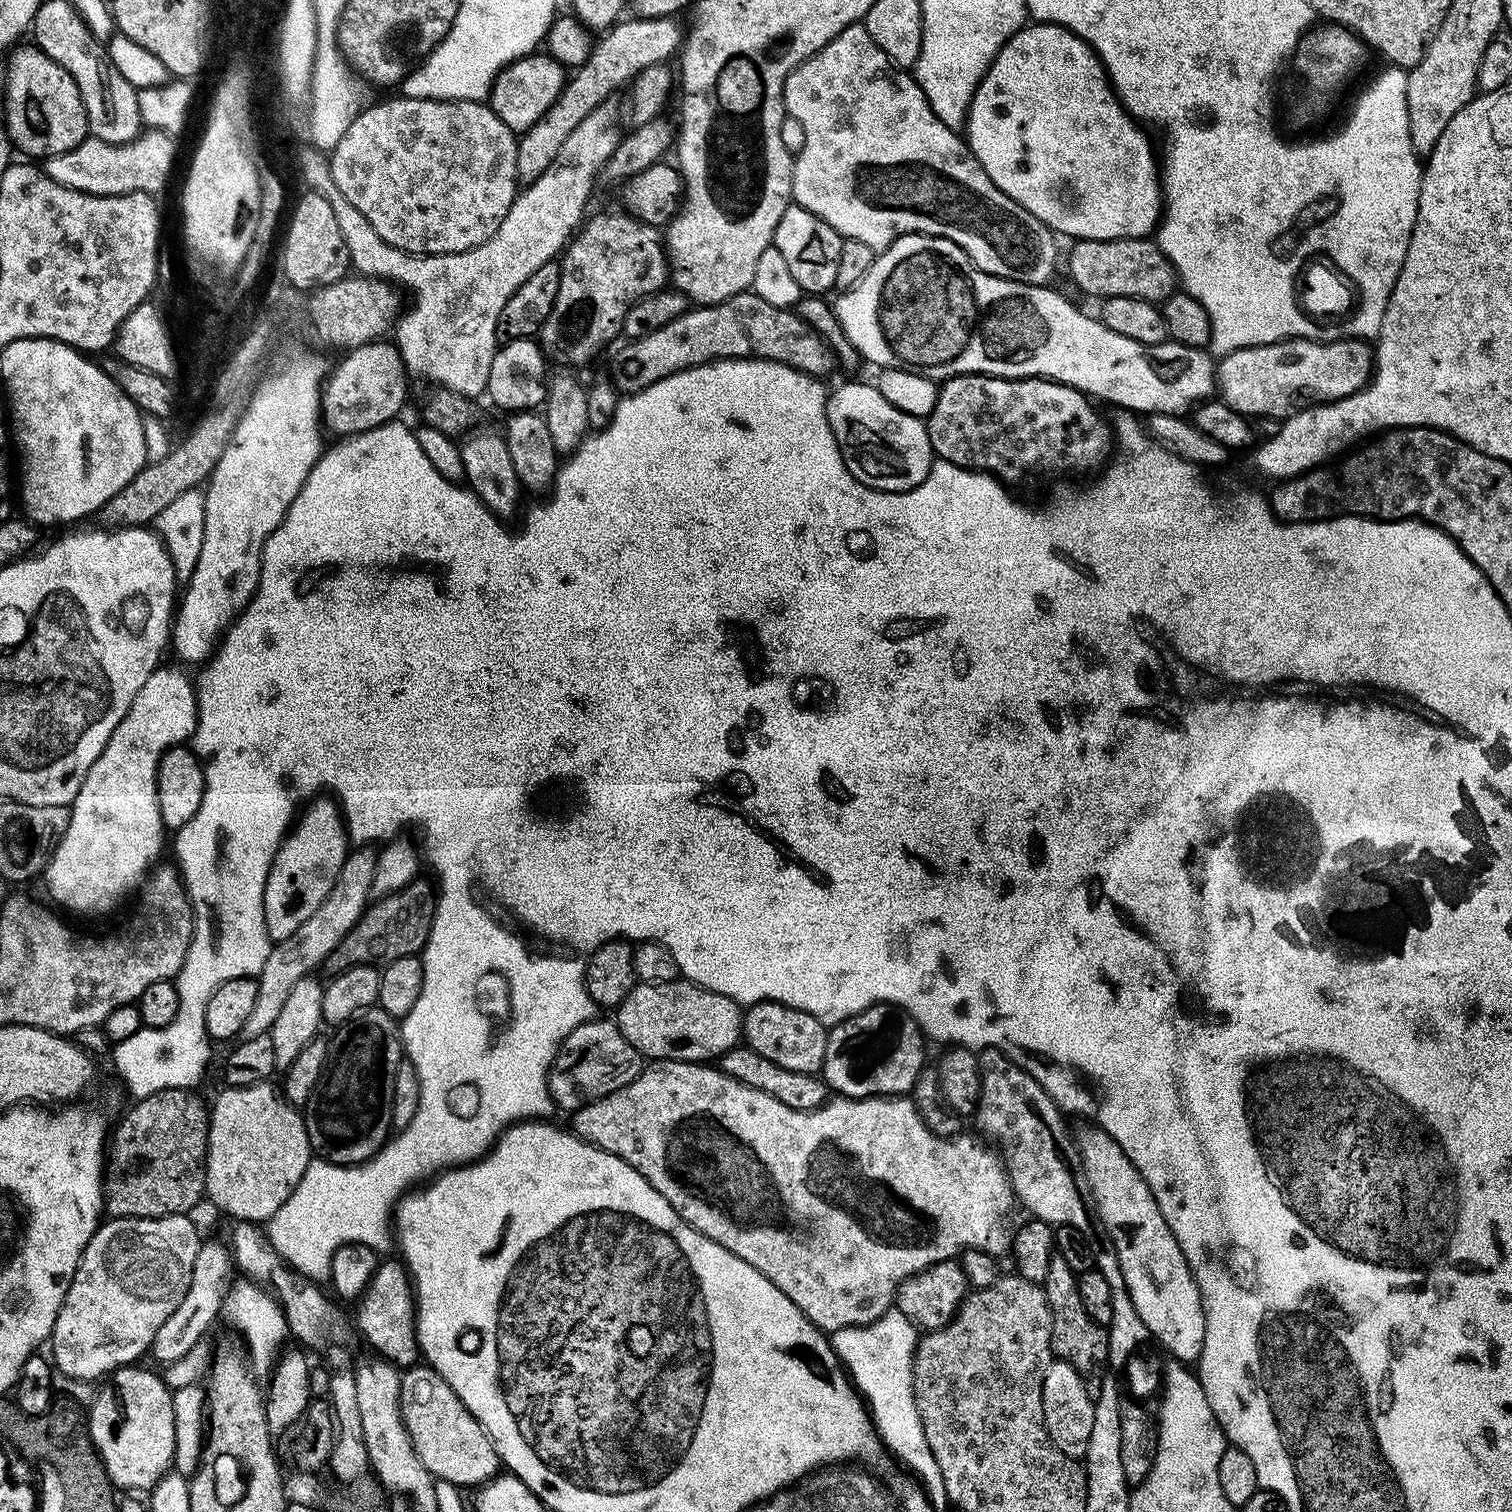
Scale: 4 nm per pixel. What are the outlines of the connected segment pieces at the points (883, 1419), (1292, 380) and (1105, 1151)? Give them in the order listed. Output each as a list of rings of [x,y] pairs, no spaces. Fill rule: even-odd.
[[[895,1306],[882,1313],[874,1322],[859,1328],[839,1328],[831,1333],[830,1345],[846,1369],[857,1393],[866,1405],[870,1419],[885,1449],[889,1448],[915,1477],[925,1496],[933,1505],[944,1504],[944,1479],[926,1446],[924,1427],[918,1418],[914,1395],[914,1355],[918,1330]]]
[[[1360,338],[1343,340],[1279,340],[1273,344],[1259,344],[1249,348],[1239,348],[1219,357],[1216,364],[1216,386],[1219,399],[1234,410],[1249,418],[1255,416],[1280,416],[1287,418],[1304,408],[1317,404],[1329,404],[1331,400],[1341,400],[1359,392],[1371,381],[1374,371],[1374,348],[1371,343]]]
[[[1084,1126],[1075,1137],[1076,1147],[1080,1150],[1080,1161],[1084,1167],[1086,1178],[1090,1182],[1090,1190],[1096,1199],[1096,1209],[1100,1221],[1108,1228],[1108,1237],[1112,1240],[1114,1250],[1118,1254],[1118,1262],[1122,1266],[1122,1278],[1126,1278],[1126,1286],[1130,1290],[1130,1298],[1134,1298],[1134,1306],[1138,1310],[1138,1318],[1146,1322],[1149,1337],[1157,1340],[1168,1351],[1169,1357],[1181,1362],[1199,1361],[1202,1354],[1202,1342],[1206,1338],[1206,1318],[1202,1310],[1202,1298],[1198,1286],[1192,1277],[1190,1266],[1170,1230],[1166,1226],[1166,1218],[1162,1218],[1162,1210],[1158,1210],[1158,1202],[1154,1194],[1150,1194],[1150,1186],[1142,1178],[1142,1174],[1126,1158],[1122,1146],[1110,1138],[1100,1128]]]

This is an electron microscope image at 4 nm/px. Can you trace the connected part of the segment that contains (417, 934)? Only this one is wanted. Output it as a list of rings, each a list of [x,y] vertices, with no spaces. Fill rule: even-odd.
[[[417,878],[394,894],[373,899],[350,934],[346,934],[346,938],[342,938],[340,945],[328,956],[326,968],[329,968],[329,973],[342,972],[355,964],[383,966],[394,962],[394,958],[417,955],[428,941],[432,925],[434,888],[429,884],[423,878]]]

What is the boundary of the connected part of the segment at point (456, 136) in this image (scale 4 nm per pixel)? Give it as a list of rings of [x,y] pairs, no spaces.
[[[403,94],[397,96],[397,100],[384,100],[381,104],[374,105],[373,108],[365,107],[350,122],[346,134],[342,134],[335,141],[337,144],[336,149],[332,152],[332,156],[330,152],[330,167],[332,177],[334,178],[334,186],[338,186],[338,190],[342,190],[346,202],[350,202],[350,206],[354,206],[354,210],[358,210],[358,214],[362,214],[362,218],[366,218],[366,222],[370,222],[370,226],[374,226],[374,230],[378,230],[381,238],[386,238],[386,242],[390,242],[390,246],[398,246],[398,250],[406,250],[419,256],[437,256],[438,254],[454,254],[455,252],[465,252],[471,248],[477,248],[479,244],[484,244],[495,234],[502,222],[502,218],[506,218],[510,206],[516,201],[518,195],[518,181],[516,179],[516,162],[518,160],[518,150],[516,149],[517,133],[512,132],[510,126],[506,126],[506,122],[502,122],[502,118],[498,118],[498,114],[494,114],[487,103],[479,100],[419,100],[413,96],[405,96]]]

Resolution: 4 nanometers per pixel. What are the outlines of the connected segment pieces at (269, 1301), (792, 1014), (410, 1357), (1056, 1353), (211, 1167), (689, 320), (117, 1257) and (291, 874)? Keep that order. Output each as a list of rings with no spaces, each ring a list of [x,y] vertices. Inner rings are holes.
[[[249,1280],[233,1283],[224,1300],[221,1317],[228,1322],[243,1339],[249,1353],[249,1363],[254,1377],[267,1379],[273,1372],[281,1351],[281,1344],[289,1337],[288,1320],[276,1298]]]
[[[764,1000],[760,1004],[751,1005],[743,1013],[742,1040],[747,1047],[762,1054],[762,1058],[770,1058],[770,1062],[786,1070],[816,1074],[824,1067],[828,1032],[825,1024],[808,1012]]]
[[[399,1259],[377,1263],[376,1272],[369,1280],[369,1284],[362,1295],[364,1302],[364,1336],[373,1348],[373,1353],[379,1354],[388,1363],[403,1370],[411,1368],[421,1359],[420,1344],[416,1340],[416,1298],[414,1295],[414,1281],[408,1274],[407,1268]]]
[[[1054,1254],[1048,1263],[1046,1282],[1042,1287],[1052,1315],[1053,1357],[1074,1366],[1077,1374],[1084,1379],[1086,1394],[1095,1398],[1100,1393],[1106,1375],[1108,1334],[1105,1325],[1094,1322],[1094,1318],[1090,1318],[1090,1314],[1086,1314],[1086,1309],[1082,1307],[1082,1298],[1078,1298],[1077,1275],[1061,1256]]]
[[[261,1082],[245,1088],[224,1086],[216,1101],[210,1104],[204,1196],[218,1211],[233,1216],[231,1219],[236,1222],[267,1222],[290,1198],[292,1188],[298,1186],[302,1174],[306,1174],[306,1166],[314,1159],[303,1115],[270,1085]]]
[[[751,290],[739,292],[717,304],[702,304],[689,307],[687,312],[678,314],[674,322],[666,322],[666,326],[658,326],[658,330],[643,332],[642,335],[629,339],[612,356],[612,373],[610,379],[620,394],[640,392],[646,386],[666,378],[670,374],[678,374],[687,368],[697,368],[710,364],[713,360],[774,360],[807,376],[827,377],[827,372],[834,368],[834,357],[827,341],[823,339],[792,308],[775,308],[766,302],[766,298],[758,298]]]
[[[130,1215],[117,1216],[101,1223],[100,1227],[97,1228],[94,1235],[90,1238],[86,1250],[80,1255],[78,1270],[72,1276],[70,1290],[58,1310],[58,1318],[54,1322],[54,1330],[50,1337],[50,1349],[52,1348],[50,1356],[54,1361],[55,1371],[61,1377],[96,1382],[99,1381],[99,1376],[105,1375],[104,1377],[107,1377],[115,1372],[117,1368],[122,1368],[139,1361],[136,1359],[143,1352],[145,1355],[151,1349],[154,1338],[158,1334],[158,1326],[162,1326],[162,1322],[166,1322],[166,1318],[170,1318],[170,1314],[174,1314],[174,1310],[178,1310],[178,1302],[182,1302],[182,1297],[186,1295],[186,1290],[190,1290],[190,1274],[194,1274],[194,1258],[198,1258],[198,1250],[202,1243],[202,1235],[200,1236],[200,1232],[196,1229],[196,1224],[192,1219],[191,1215],[164,1217],[136,1217]]]
[[[332,798],[307,801],[281,842],[266,878],[264,921],[269,940],[279,942],[290,938],[290,934],[326,902],[326,894],[330,894],[349,851],[348,830],[339,803]]]

